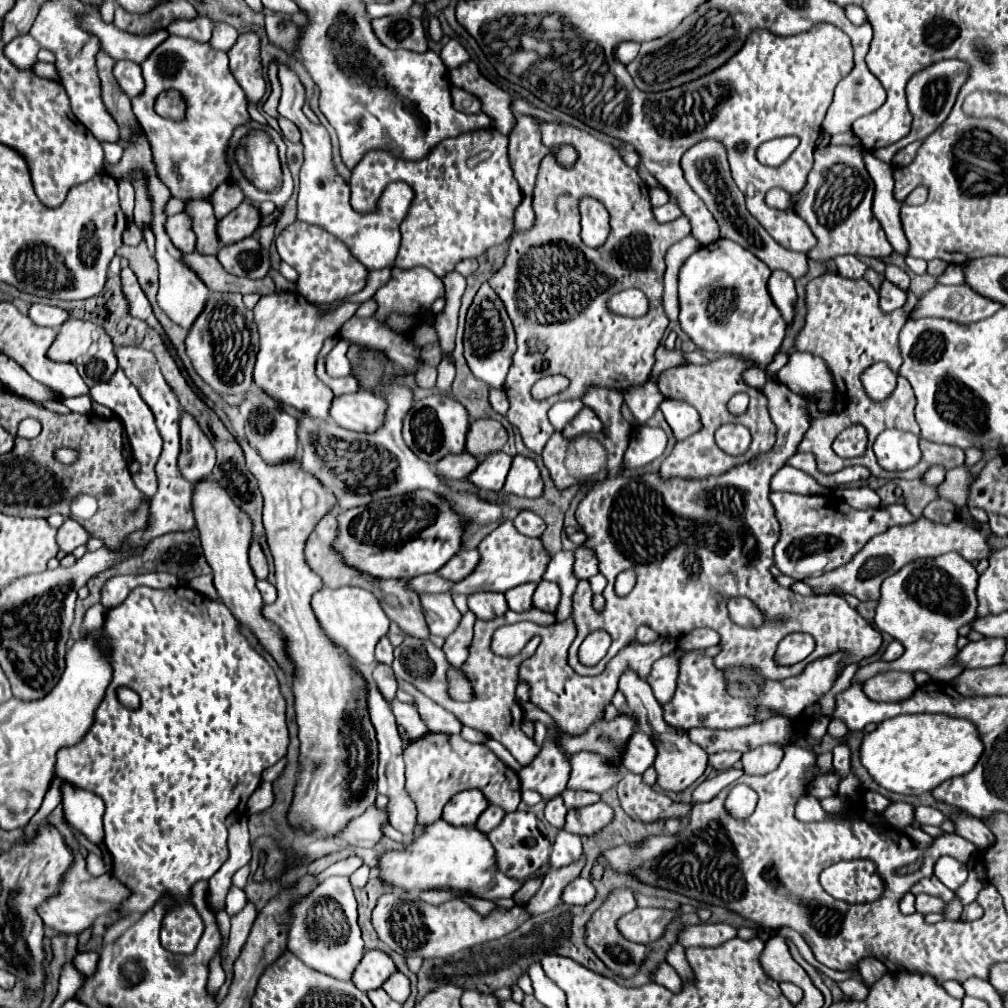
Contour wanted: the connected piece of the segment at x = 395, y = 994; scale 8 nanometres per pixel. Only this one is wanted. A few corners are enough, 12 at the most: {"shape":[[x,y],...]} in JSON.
{"shape":[[402,972],[392,974],[382,988],[396,1002],[410,996],[410,980]]}

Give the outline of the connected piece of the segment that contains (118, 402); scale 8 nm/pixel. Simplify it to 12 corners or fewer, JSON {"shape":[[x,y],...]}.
{"shape":[[124,370],[90,388],[122,420],[134,484],[144,502],[156,494],[154,466],[162,438],[148,404]]}

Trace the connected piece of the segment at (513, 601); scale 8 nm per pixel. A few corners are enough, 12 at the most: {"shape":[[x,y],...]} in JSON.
{"shape":[[520,584],[506,592],[510,610],[532,608],[536,584]]}

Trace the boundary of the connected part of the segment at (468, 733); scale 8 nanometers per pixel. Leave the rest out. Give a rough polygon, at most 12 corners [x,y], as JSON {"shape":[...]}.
{"shape":[[462,726],[461,736],[472,743],[486,743],[481,732]]}

